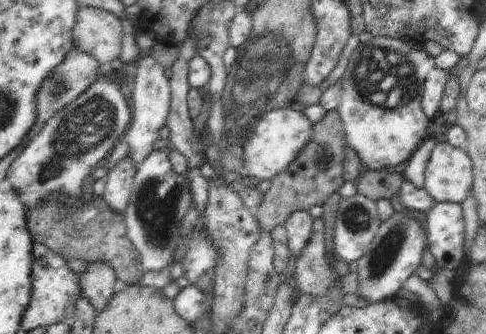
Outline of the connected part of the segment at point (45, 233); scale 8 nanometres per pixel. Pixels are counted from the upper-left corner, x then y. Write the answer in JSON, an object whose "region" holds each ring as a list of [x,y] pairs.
{"region":[[[93,197],[89,203],[81,207],[81,203],[68,206],[61,201],[37,204],[34,209],[28,209],[28,228],[33,241],[43,243],[49,253],[59,254],[66,259],[75,258],[91,263],[104,261],[111,264],[115,270],[117,281],[121,286],[130,286],[140,281],[140,253],[134,248],[133,242],[127,237],[127,226],[124,212],[112,210],[102,197]]]}

